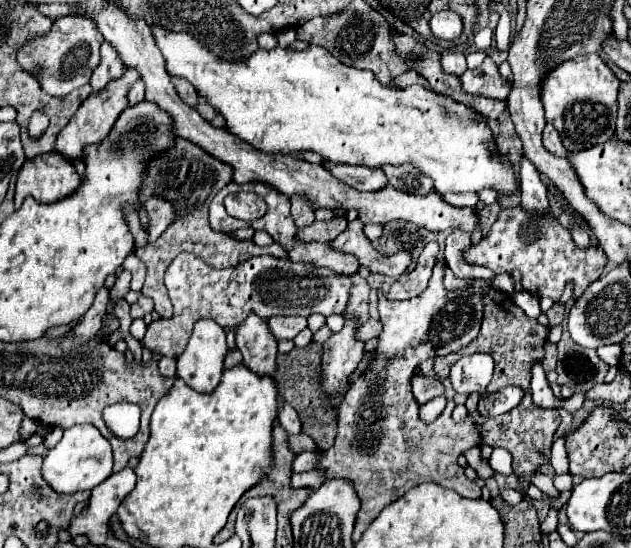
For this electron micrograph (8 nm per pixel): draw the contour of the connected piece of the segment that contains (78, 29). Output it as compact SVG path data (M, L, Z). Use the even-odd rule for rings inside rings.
M62 17L54 21L52 31L48 35L32 39L28 45L24 45L18 55L18 61L22 67L30 71L34 71L36 65L42 65L40 71L42 89L54 97L62 97L90 81L92 71L100 65L102 41L104 39L94 21L86 17Z

